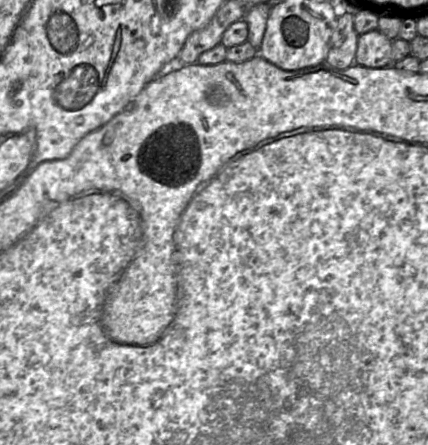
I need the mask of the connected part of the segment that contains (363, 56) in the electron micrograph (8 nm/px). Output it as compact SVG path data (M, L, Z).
M378 29L359 35L355 64L370 68L393 66L392 40Z

